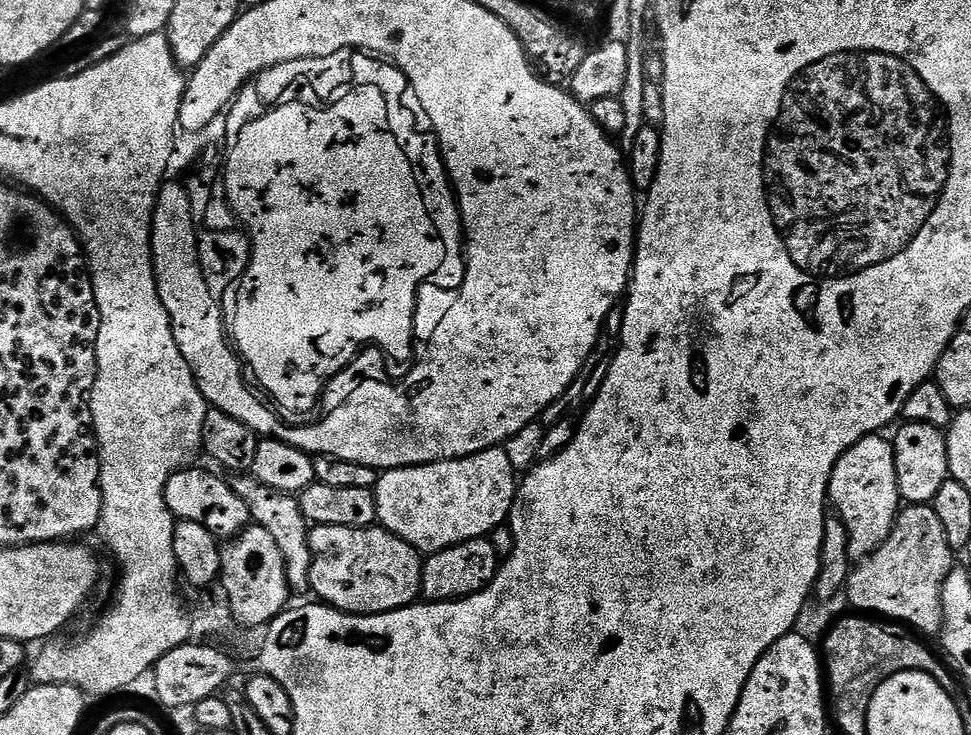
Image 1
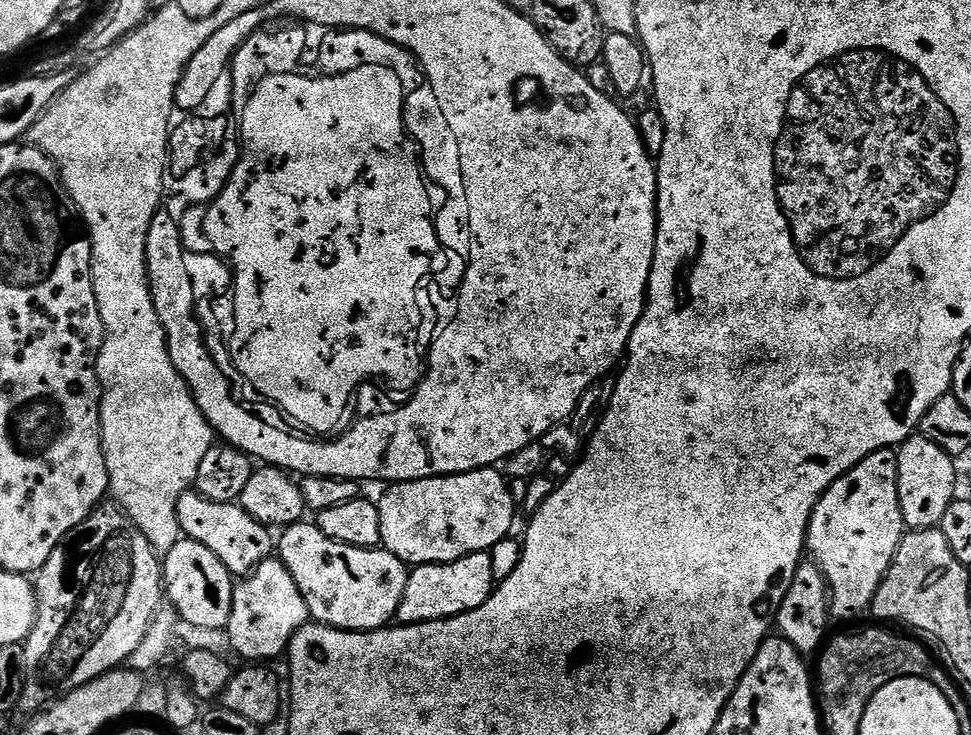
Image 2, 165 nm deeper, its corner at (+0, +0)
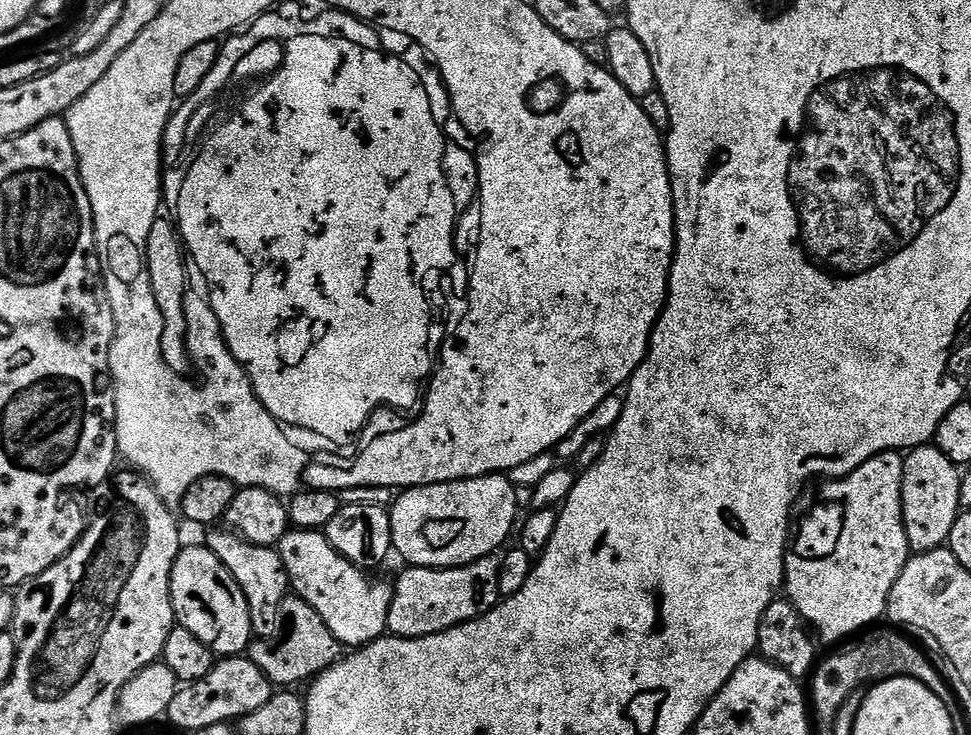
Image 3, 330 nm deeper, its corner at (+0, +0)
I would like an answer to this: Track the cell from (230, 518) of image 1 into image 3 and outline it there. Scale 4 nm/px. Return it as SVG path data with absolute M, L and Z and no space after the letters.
M212 530L206 540L206 546L214 554L214 558L218 558L218 562L222 562L222 566L226 566L226 570L230 570L230 574L234 578L234 582L238 582L238 586L242 590L242 594L248 603L250 610L250 622L252 623L253 633L260 638L268 638L277 631L278 621L280 619L280 604L289 595L290 585L288 575L284 573L284 563L276 548L263 548L262 546L254 546L248 544L244 539L231 530L223 530L224 532L216 532L220 530Z

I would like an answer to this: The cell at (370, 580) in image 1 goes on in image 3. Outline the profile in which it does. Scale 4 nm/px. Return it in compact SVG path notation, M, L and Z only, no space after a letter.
M289 530L281 538L278 551L291 591L320 615L330 634L345 649L363 649L377 643L388 632L393 585L367 580L361 569L337 554L323 531Z

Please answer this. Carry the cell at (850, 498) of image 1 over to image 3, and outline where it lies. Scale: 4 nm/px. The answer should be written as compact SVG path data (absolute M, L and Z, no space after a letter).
M899 451L883 452L874 458L870 458L862 466L858 466L849 476L828 478L817 483L816 489L805 491L792 508L790 527L788 530L788 549L784 552L784 587L787 599L796 608L801 621L807 622L813 629L817 628L828 640L847 641L865 630L871 629L872 624L879 616L883 617L888 610L890 590L898 578L898 574L904 569L904 564L910 558L910 549L906 530L904 529L904 511L902 510L902 482L904 481L904 456Z

